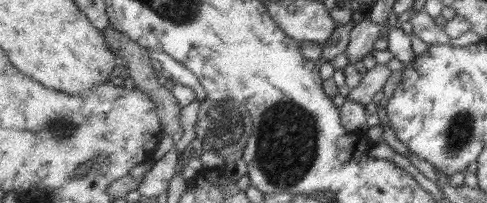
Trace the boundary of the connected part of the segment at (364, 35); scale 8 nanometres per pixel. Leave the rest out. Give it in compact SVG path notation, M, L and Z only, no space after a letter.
M364 19L354 25L354 28L350 32L350 41L346 49L349 59L348 65L355 64L356 61L362 60L372 52L374 43L382 35L382 31L388 34L390 30L388 23L387 21L384 26L380 26L380 24L374 24L370 19Z

